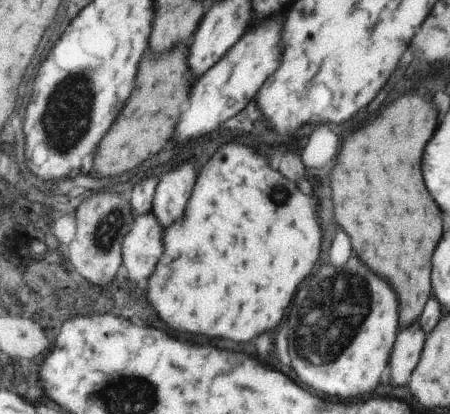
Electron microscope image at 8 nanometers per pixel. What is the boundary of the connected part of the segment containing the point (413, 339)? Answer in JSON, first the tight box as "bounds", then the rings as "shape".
{"bounds":[390,326,427,384],"shape":[[[408,326],[402,330],[394,345],[394,354],[390,368],[392,368],[392,384],[408,384],[411,374],[418,364],[418,358],[422,352],[427,332],[420,326]]]}

